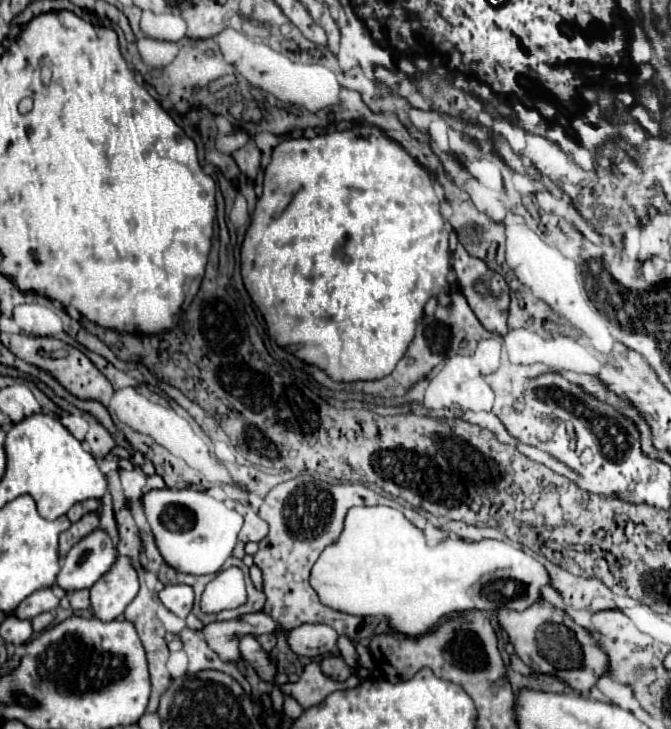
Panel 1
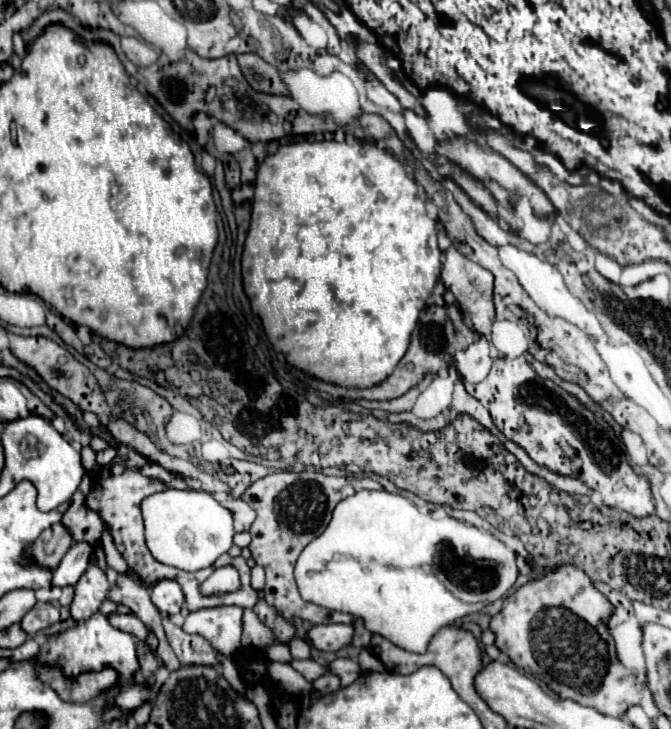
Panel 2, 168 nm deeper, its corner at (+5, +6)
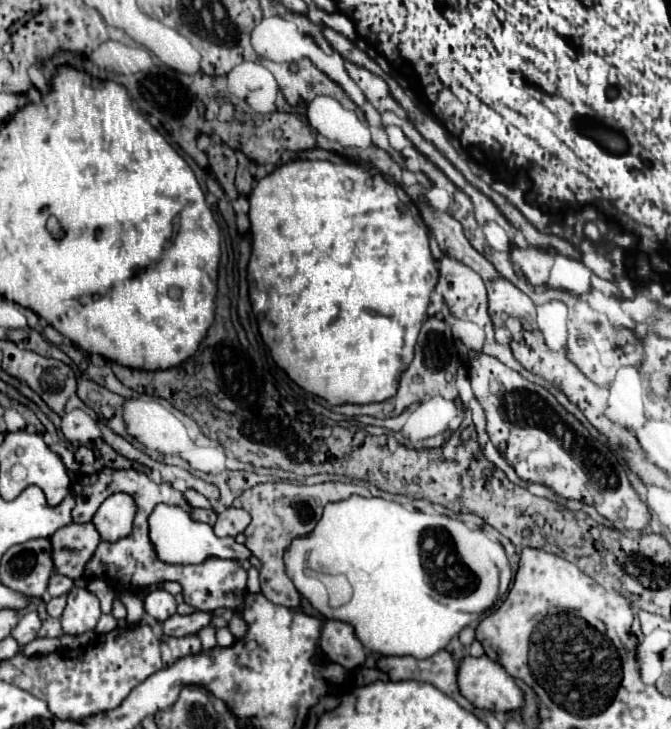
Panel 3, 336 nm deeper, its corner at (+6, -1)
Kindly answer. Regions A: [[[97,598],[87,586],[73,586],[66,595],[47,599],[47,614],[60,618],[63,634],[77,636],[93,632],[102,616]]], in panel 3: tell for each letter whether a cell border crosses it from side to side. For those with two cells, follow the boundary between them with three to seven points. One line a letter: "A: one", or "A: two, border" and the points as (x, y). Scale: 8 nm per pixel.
A: two, border (68, 594), (64, 606), (60, 618)

